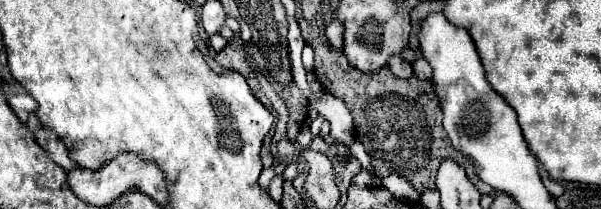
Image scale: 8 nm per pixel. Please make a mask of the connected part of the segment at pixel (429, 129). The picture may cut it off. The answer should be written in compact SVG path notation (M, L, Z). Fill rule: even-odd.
M300 19L300 31L304 41L316 41L314 53L314 73L322 83L324 91L340 97L354 117L354 133L360 143L366 145L368 153L374 159L374 175L398 173L412 181L412 185L422 191L424 187L434 187L436 171L442 159L450 157L466 169L466 175L480 193L492 193L494 189L480 181L472 161L452 149L448 135L442 127L442 109L430 81L420 81L416 77L398 79L388 67L376 73L362 73L354 69L342 53L332 51L324 35L324 21L304 21ZM352 83L352 89L350 89ZM356 85L356 89L354 89Z

